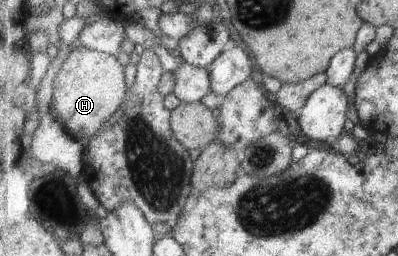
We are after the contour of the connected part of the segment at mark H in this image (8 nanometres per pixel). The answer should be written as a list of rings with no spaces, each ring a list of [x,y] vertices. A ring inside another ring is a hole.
[[[85,46],[71,52],[55,78],[53,101],[59,116],[71,130],[71,134],[84,142],[106,124],[115,112],[124,106],[127,93],[125,67],[115,55],[103,53]]]

